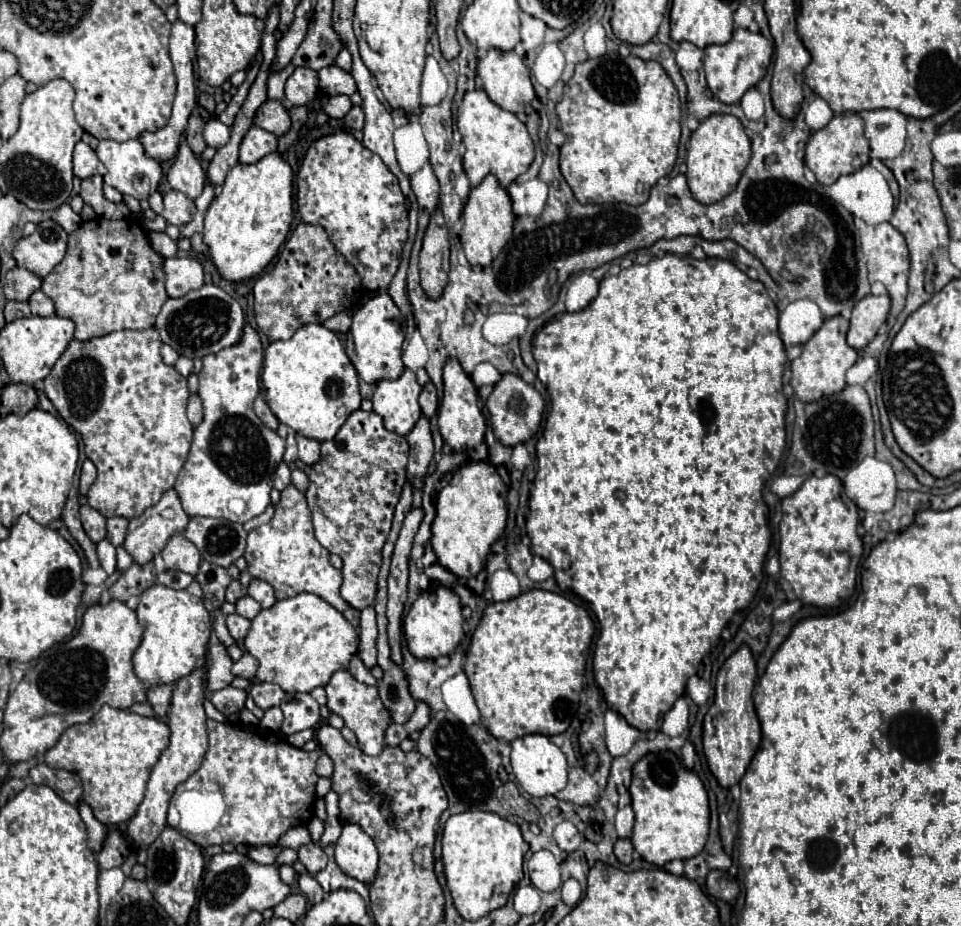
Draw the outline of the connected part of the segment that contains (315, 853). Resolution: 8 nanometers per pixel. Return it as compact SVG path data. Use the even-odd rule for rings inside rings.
M310 841L310 843L306 843L306 845L302 845L302 847L298 849L298 859L306 865L306 869L308 869L310 873L318 873L320 869L326 867L326 853L324 853L322 847L320 847L318 843L314 843L314 841Z

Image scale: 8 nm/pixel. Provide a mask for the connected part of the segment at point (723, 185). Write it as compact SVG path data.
M710 115L700 123L700 127L690 137L688 157L686 157L686 179L696 201L710 205L734 191L742 171L750 161L750 139L742 123L734 115Z

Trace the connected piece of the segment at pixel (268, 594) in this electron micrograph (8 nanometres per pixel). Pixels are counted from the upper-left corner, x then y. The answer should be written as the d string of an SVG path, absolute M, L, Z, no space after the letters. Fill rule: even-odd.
M252 579L252 583L248 585L248 595L252 599L256 599L262 605L262 609L268 609L276 603L272 585L268 585L266 581L260 581L260 579Z

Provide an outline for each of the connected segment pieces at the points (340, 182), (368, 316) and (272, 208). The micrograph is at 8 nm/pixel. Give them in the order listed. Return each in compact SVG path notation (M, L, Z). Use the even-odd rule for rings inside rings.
M338 131L310 145L296 185L302 221L326 229L336 251L358 271L364 289L386 289L408 239L408 211L396 175L350 133Z
M380 291L374 297L366 299L366 303L362 303L352 313L352 327L346 333L346 355L350 357L358 375L370 385L378 383L380 379L398 379L404 371L402 363L404 335L406 321L402 313L398 311L390 295L386 295L386 291Z
M270 153L258 163L234 165L204 217L204 243L218 273L228 281L260 275L284 243L292 219L292 169L280 155Z

